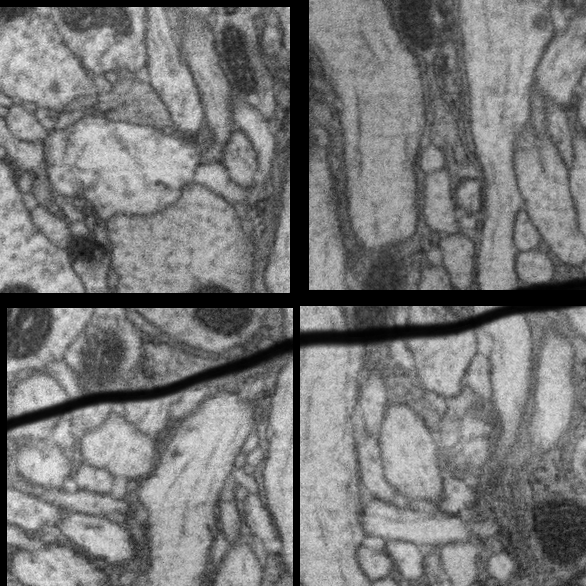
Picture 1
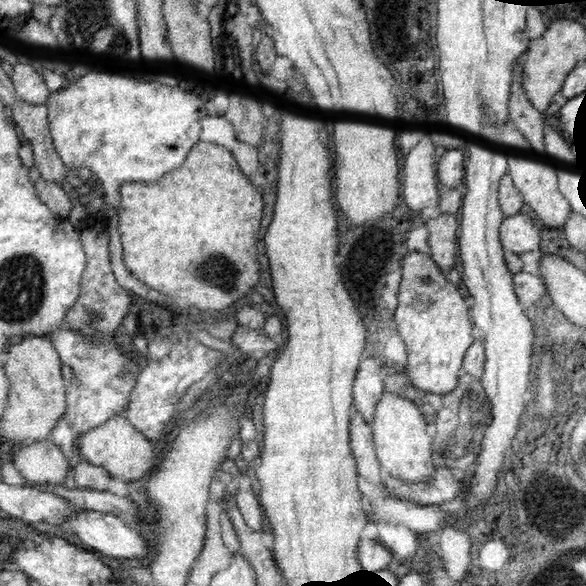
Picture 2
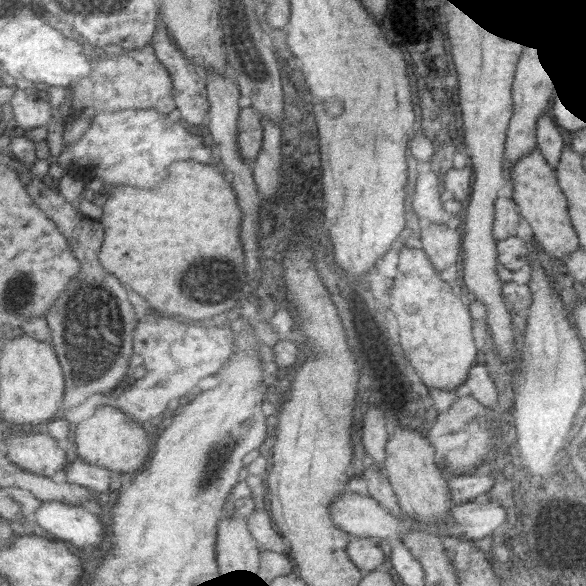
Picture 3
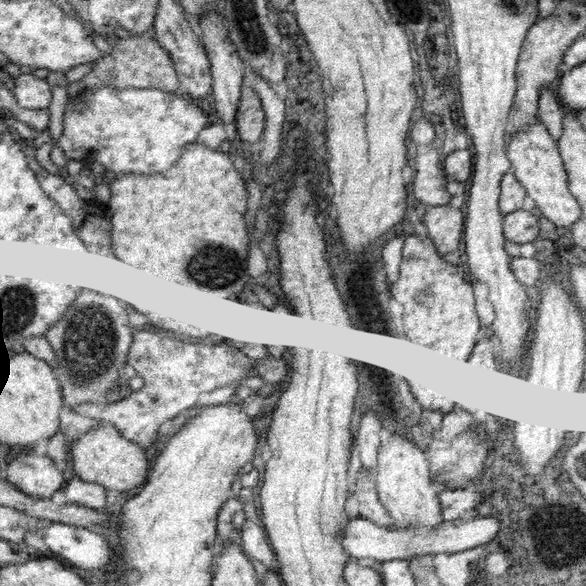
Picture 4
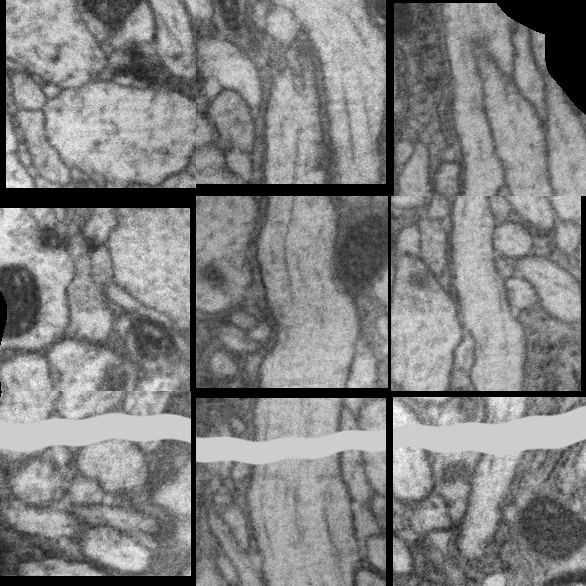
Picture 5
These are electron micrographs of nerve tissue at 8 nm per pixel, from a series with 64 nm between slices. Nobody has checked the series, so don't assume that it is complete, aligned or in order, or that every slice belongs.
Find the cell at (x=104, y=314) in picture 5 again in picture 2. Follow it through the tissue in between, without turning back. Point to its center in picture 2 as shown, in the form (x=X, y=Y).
(x=103, y=307)

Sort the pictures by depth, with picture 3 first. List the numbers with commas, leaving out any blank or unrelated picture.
3, 4, 1, 2, 5

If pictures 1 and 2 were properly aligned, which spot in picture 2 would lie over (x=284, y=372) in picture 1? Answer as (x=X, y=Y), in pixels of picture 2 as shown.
(x=283, y=367)

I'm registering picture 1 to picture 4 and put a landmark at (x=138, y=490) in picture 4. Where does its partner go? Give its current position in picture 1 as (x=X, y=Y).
(x=145, y=473)

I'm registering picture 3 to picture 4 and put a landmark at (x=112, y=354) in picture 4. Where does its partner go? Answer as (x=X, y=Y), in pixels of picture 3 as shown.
(x=115, y=340)

